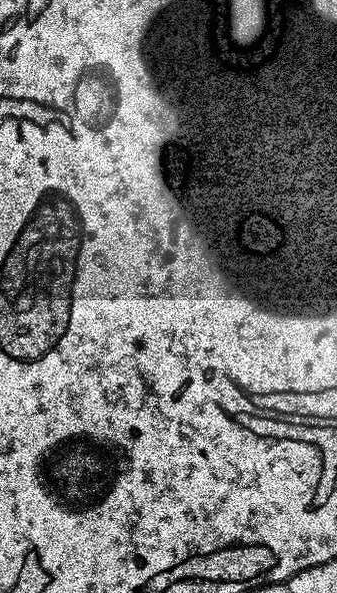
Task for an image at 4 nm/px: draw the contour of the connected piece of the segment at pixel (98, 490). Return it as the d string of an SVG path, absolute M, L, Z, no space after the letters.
M90 434L62 438L62 442L54 442L54 446L38 458L38 482L42 482L42 490L46 490L46 498L54 498L66 514L86 514L86 510L102 506L102 502L114 494L114 486L118 486L118 478L122 478L126 470L130 470L130 454L126 454L118 442L102 442L102 438L90 438Z

